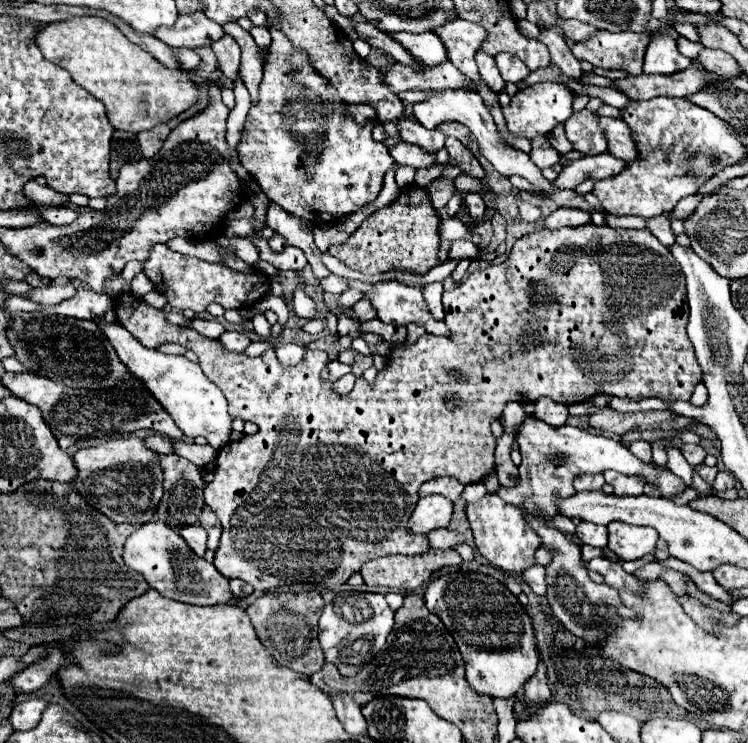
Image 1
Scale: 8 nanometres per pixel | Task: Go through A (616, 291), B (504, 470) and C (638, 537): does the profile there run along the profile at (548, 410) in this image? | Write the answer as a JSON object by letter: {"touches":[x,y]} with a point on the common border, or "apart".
{"A":{"touches":[551,399]},"B":"apart","C":"apart"}

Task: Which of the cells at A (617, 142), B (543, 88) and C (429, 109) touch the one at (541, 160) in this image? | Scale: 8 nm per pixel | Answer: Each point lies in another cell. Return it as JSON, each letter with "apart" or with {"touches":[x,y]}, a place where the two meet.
{"A":"apart","B":{"touches":[538,135]},"C":{"touches":[534,162]}}

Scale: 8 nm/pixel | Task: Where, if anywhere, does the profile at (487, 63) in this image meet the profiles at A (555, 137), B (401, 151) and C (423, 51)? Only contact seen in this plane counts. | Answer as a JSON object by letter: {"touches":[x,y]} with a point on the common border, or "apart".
{"A":"apart","B":"apart","C":"apart"}

